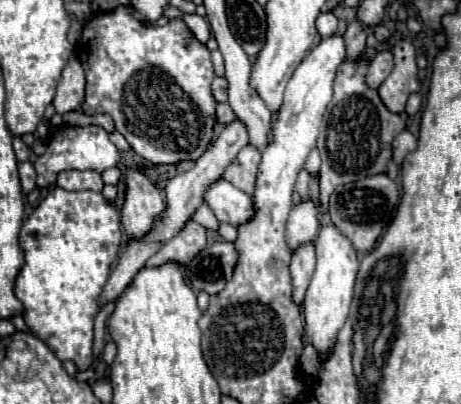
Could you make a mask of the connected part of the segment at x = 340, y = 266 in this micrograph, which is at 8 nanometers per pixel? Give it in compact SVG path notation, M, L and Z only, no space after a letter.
M322 225L316 237L316 259L316 271L312 275L306 299L302 303L306 319L304 331L308 335L308 341L318 349L318 353L330 353L352 303L354 281L358 273L358 253L352 247L352 241L346 235L342 235L336 225Z

